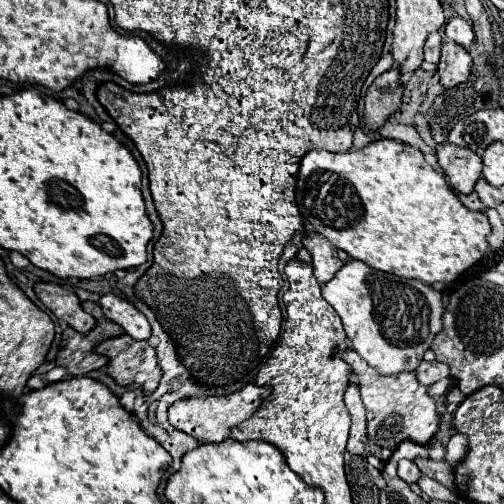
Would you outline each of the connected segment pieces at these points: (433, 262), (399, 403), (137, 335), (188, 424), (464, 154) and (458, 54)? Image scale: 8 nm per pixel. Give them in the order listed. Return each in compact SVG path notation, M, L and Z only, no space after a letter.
M391 139L373 141L359 151L351 149L347 153L329 153L325 149L309 151L301 159L295 201L305 221L337 249L343 249L353 259L377 271L419 279L427 285L437 281L453 283L463 271L481 261L489 249L487 235L491 233L491 225L487 215L463 207L445 177L425 161L419 149Z
M347 349L341 359L349 363L353 373L359 377L359 391L367 409L367 435L373 443L377 443L379 447L395 449L405 439L423 445L431 441L439 427L435 401L429 395L427 387L417 381L413 371L405 371L399 375L379 375L359 355L355 355L353 349Z
M103 295L101 297L101 309L107 319L121 325L127 335L131 335L137 341L147 341L151 337L151 327L145 315L135 309L129 301L117 297L117 295Z
M247 383L243 389L239 389L235 393L229 393L229 395L223 395L223 397L179 399L179 403L173 403L169 407L169 423L175 429L195 437L201 443L223 441L231 435L231 427L241 423L243 419L249 419L267 395L269 395L269 387L259 387L255 383Z
M443 143L437 147L437 163L457 193L471 193L481 177L481 157L471 149L453 143Z
M443 41L437 73L439 73L439 83L445 89L451 89L451 87L463 83L471 75L471 65L473 65L473 61L463 47L459 47L457 43L451 43L451 41Z

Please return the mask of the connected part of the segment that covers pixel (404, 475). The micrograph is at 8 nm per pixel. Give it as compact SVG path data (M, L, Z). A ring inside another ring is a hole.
M401 459L399 461L399 477L405 481L405 483L415 483L419 477L421 477L421 471L417 469L417 465L409 459Z

